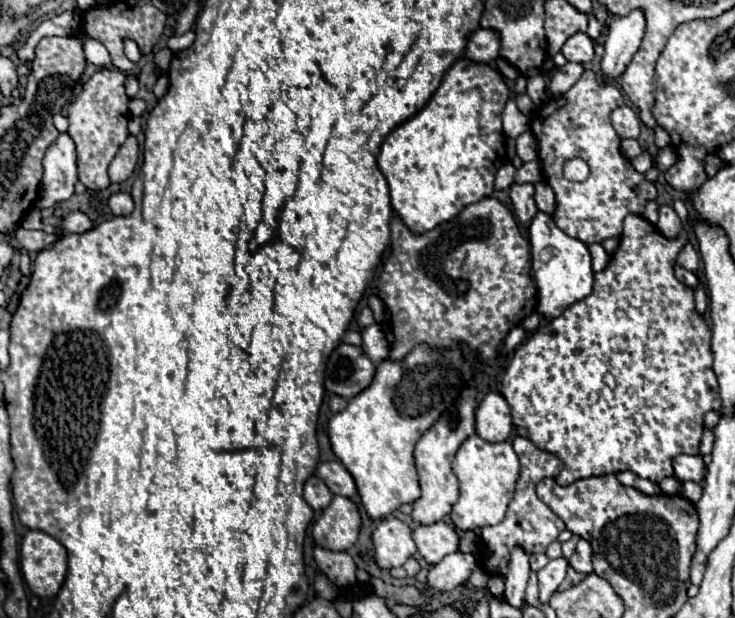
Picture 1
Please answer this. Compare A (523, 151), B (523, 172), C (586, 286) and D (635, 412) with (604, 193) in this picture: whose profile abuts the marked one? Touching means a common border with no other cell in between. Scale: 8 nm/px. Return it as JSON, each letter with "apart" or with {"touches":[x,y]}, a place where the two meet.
{"A":{"touches":[536,142]},"B":{"touches":[541,168]},"C":{"touches":[566,232]},"D":{"touches":[624,219]}}

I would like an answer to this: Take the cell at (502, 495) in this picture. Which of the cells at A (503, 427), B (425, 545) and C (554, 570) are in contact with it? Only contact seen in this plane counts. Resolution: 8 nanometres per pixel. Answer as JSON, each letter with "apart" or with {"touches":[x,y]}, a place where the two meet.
{"A":{"touches":[491,442]},"B":{"touches":[453,525]},"C":"apart"}

